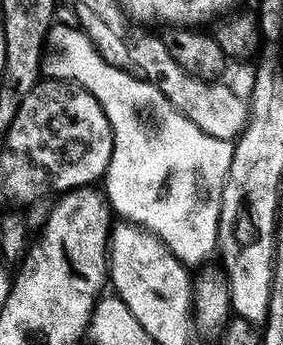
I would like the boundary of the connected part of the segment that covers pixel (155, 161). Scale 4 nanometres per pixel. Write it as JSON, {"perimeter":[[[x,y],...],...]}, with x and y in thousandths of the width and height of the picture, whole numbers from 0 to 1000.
{"perimeter":[[[184,70],[166,96],[148,209],[198,235],[258,235],[300,252],[336,278],[343,299],[357,299],[392,359],[392,383],[406,391],[392,470],[371,504],[371,568],[396,609],[417,626],[424,617],[424,632],[558,684],[590,710],[594,728],[654,771],[700,771],[703,754],[767,722],[774,612],[792,586],[792,536],[816,493],[816,464],[830,455],[827,417],[724,391],[724,380],[668,348],[537,235],[389,188],[286,87],[208,70]]]}

